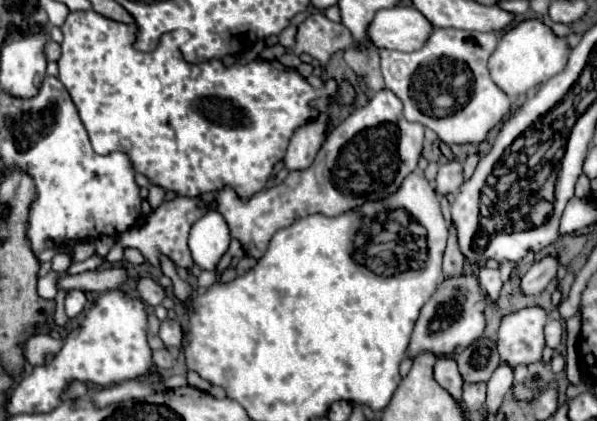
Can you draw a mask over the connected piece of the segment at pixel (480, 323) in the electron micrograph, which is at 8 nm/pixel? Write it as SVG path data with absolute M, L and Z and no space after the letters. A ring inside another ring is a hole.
M475 272L441 280L435 294L421 308L419 320L413 328L409 342L409 358L419 356L421 352L433 352L437 358L443 358L453 354L457 346L467 348L469 344L473 344L477 338L483 336L485 330L483 308L485 308L485 296L481 292L479 276Z

